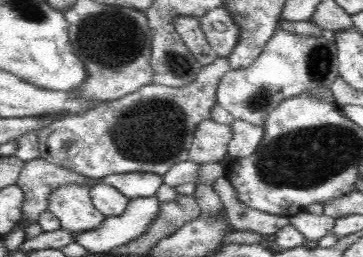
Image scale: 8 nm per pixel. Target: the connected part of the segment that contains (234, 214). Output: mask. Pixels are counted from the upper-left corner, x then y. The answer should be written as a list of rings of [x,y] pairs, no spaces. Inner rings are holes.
[[[226,175],[213,183],[220,201],[227,212],[227,219],[232,230],[254,231],[265,237],[274,237],[282,227],[290,224],[289,216],[274,215],[253,207],[248,207],[238,200],[238,194]]]

